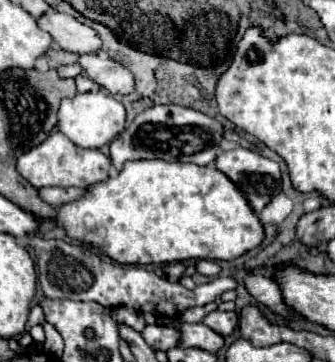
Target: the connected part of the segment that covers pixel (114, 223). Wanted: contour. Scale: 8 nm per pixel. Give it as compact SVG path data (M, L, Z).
M162 159L128 161L116 177L88 187L84 197L62 205L54 223L62 223L70 237L94 245L100 253L124 265L174 263L186 259L230 261L264 241L264 223L258 219L244 193L222 171L214 165L200 167Z

